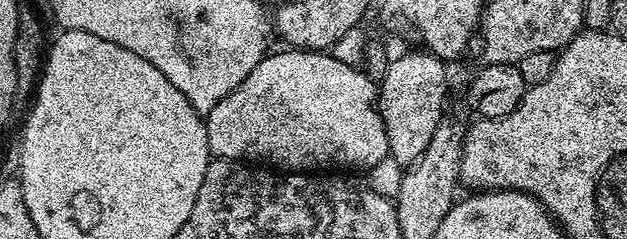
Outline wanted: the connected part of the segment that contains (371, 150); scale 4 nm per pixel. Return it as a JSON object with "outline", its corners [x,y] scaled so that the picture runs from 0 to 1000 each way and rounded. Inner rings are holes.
{"outline":[[[450,201],[445,226],[426,222],[424,238],[415,251],[415,268],[408,268],[408,285],[402,285],[402,301],[389,318],[389,351],[383,351],[383,368],[376,368],[362,410],[351,418],[351,435],[344,435],[344,452],[338,452],[338,469],[327,481],[332,619],[341,661],[370,661],[394,686],[416,686],[443,720],[587,720],[595,695],[606,686],[606,669],[612,669],[622,636],[612,502],[603,464],[603,389],[604,364],[598,331],[582,289],[549,268],[536,251],[531,222]]]}

